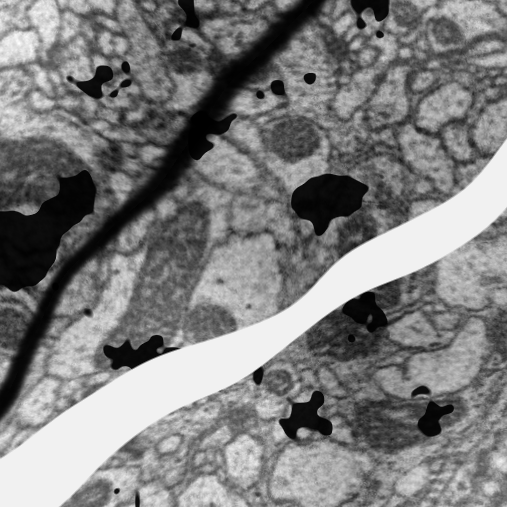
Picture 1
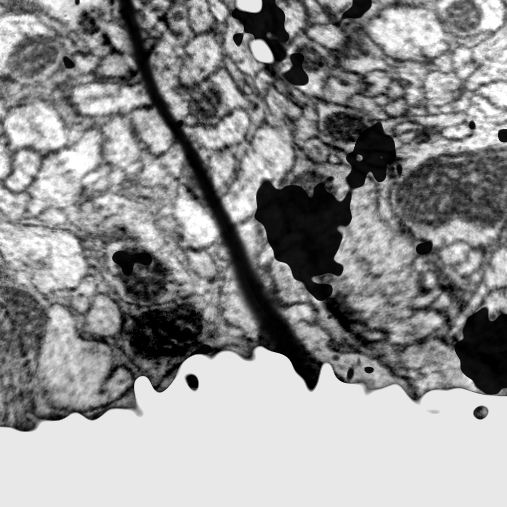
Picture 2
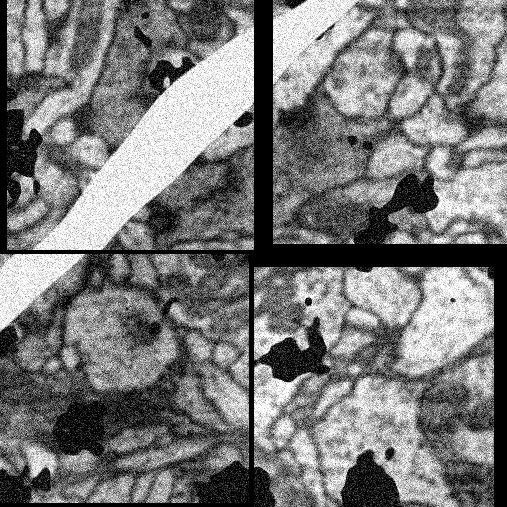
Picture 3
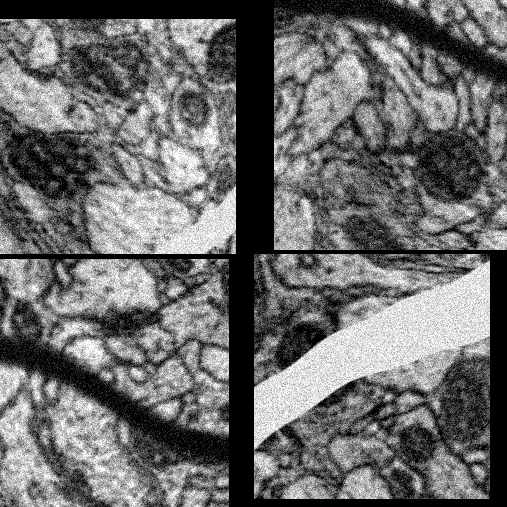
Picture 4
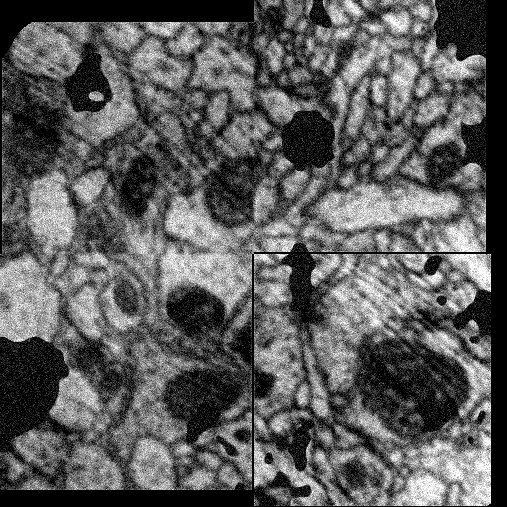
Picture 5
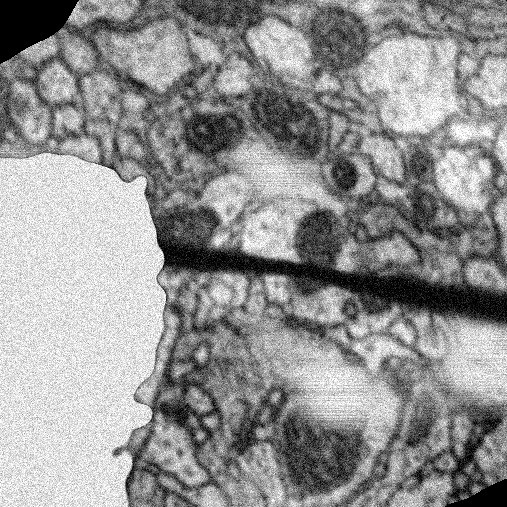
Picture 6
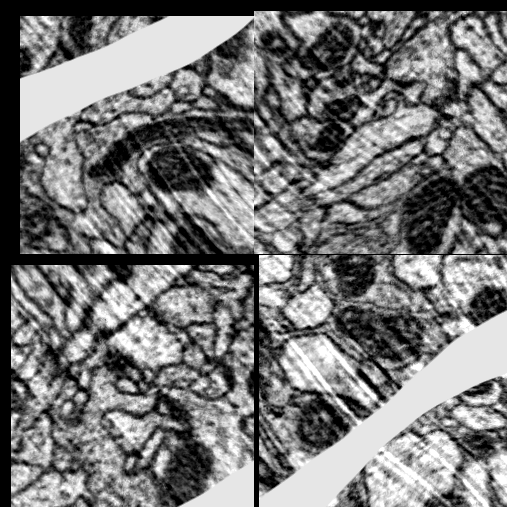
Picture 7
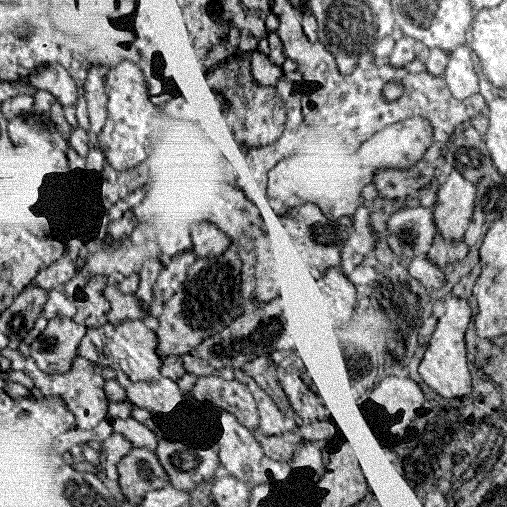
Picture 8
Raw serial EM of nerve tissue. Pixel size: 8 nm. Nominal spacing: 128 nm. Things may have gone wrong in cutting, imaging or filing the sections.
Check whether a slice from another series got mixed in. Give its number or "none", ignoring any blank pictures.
3

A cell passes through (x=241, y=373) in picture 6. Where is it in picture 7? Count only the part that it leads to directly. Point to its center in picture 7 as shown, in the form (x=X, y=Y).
(x=122, y=501)

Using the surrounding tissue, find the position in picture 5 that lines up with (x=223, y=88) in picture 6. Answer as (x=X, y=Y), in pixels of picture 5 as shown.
(x=102, y=176)

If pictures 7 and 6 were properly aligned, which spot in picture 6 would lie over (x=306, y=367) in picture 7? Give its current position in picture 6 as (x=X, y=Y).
(x=287, y=43)

